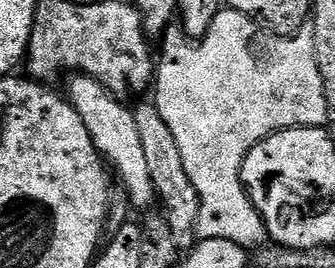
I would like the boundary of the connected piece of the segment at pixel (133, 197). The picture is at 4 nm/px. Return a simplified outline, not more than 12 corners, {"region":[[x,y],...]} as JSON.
{"region":[[92,77],[66,96],[142,211],[156,204],[134,112]]}

